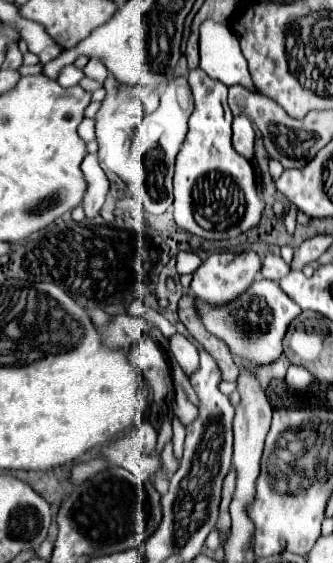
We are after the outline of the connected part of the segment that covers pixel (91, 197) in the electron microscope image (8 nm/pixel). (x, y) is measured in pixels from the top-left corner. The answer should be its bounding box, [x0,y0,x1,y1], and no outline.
[82,155,108,217]

